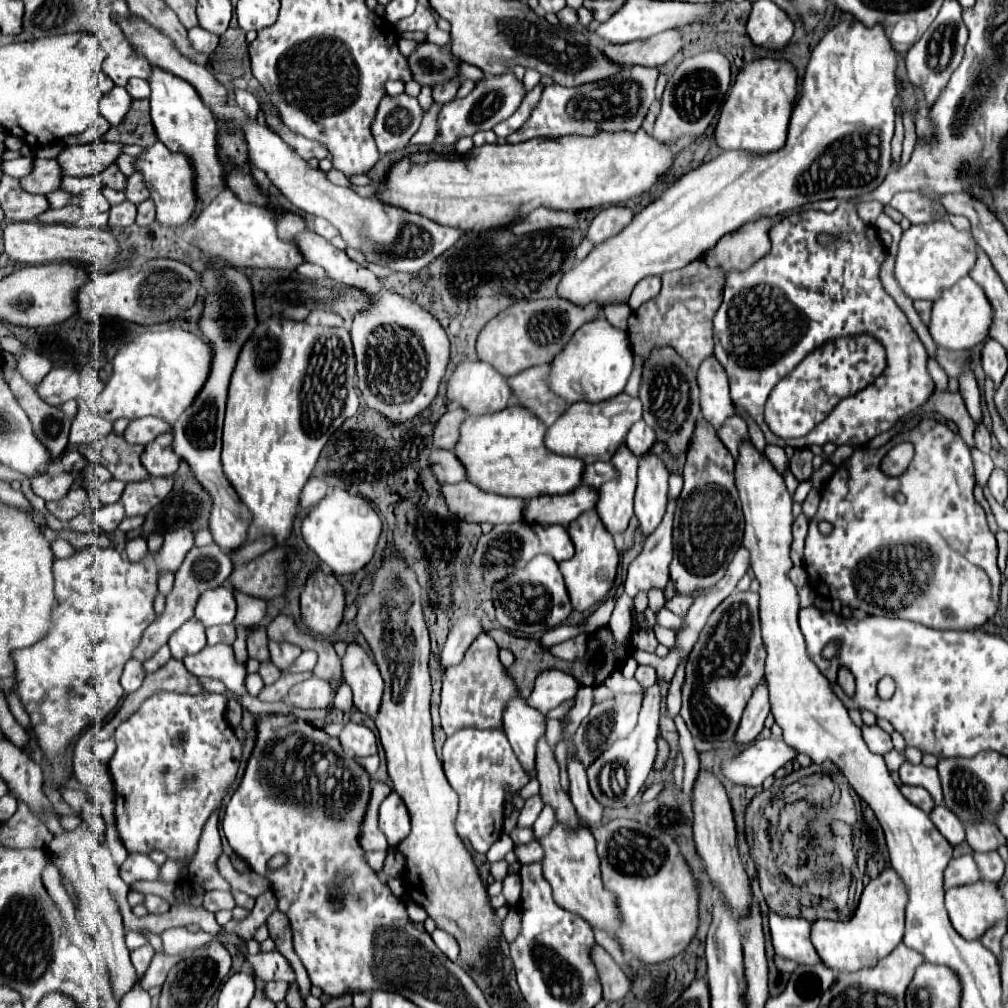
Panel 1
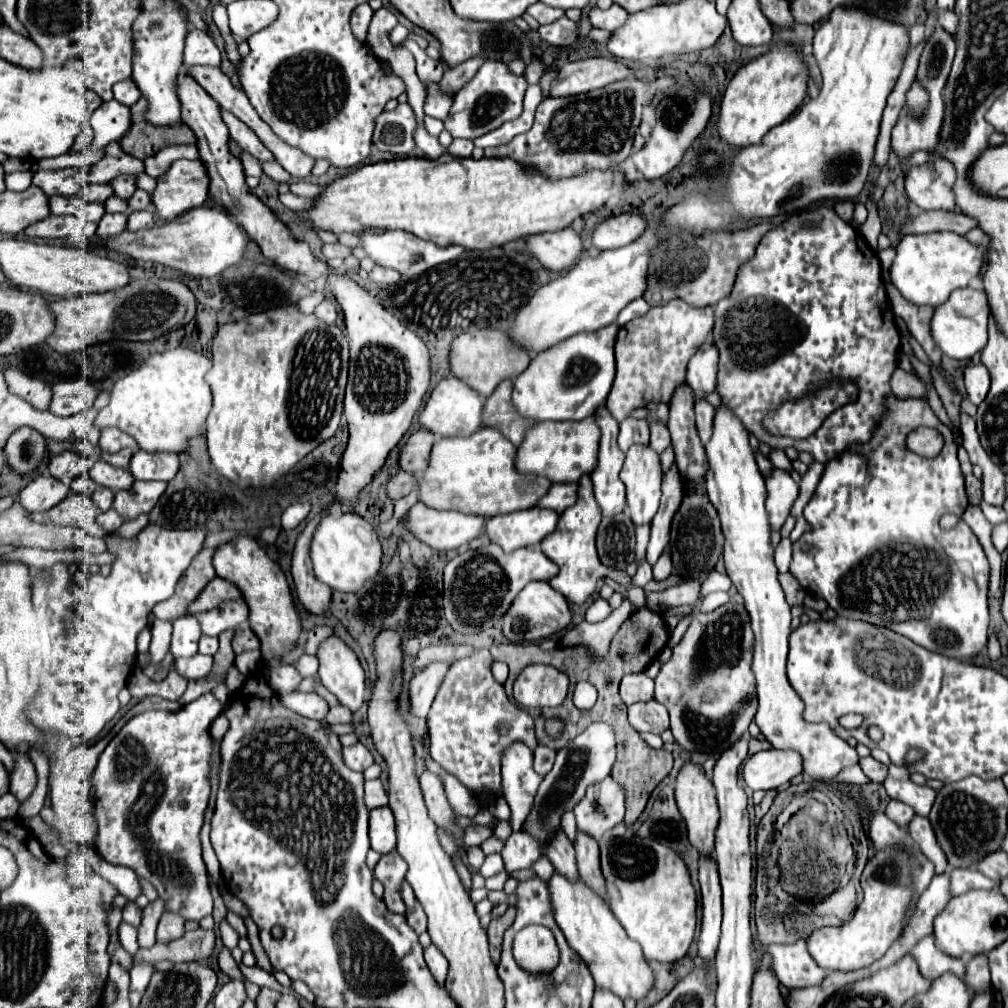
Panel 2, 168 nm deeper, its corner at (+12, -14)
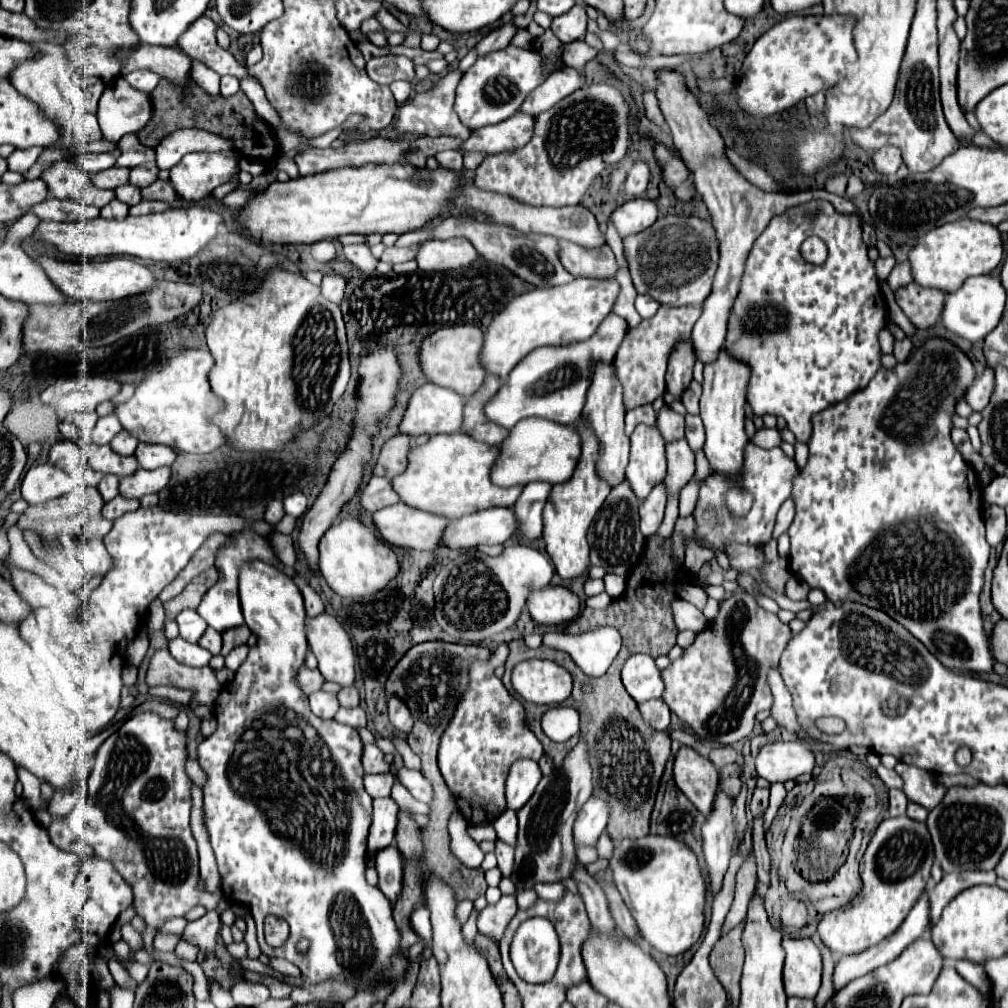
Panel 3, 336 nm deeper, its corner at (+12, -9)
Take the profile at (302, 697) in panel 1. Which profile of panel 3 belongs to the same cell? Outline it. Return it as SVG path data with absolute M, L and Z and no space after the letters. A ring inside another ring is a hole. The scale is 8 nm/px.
M317 691L315 695L309 695L309 705L311 705L311 711L321 719L333 719L333 715L339 709L337 697L325 691Z

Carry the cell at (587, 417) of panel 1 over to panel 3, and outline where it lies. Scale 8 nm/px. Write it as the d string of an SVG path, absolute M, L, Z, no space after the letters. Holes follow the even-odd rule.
M527 417L509 431L499 449L501 455L493 467L493 483L499 487L527 485L531 481L547 481L555 485L571 479L581 457L581 435L577 423L559 425L541 417Z

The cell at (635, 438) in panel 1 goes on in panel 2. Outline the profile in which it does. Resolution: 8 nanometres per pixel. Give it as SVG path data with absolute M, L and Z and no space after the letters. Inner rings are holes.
M627 418L627 420L621 424L619 448L621 448L623 452L627 452L631 444L649 444L649 424L647 424L647 420Z

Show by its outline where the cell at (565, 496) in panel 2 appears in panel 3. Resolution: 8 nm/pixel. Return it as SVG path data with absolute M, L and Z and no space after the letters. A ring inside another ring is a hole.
M535 481L525 485L523 495L517 499L517 503L513 505L515 515L517 515L517 523L519 523L519 533L527 539L533 541L537 537L541 537L541 511L543 505L549 499L549 489L553 485L547 481Z

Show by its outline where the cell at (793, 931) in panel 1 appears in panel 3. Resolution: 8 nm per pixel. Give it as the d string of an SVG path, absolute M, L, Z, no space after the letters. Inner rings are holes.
M783 939L787 953L783 967L783 983L787 995L813 999L821 987L823 957L811 939Z

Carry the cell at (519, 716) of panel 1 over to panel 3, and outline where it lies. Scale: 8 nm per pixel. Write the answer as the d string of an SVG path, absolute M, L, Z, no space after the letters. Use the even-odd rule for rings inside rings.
M531 759L515 761L507 775L507 807L519 811L533 795L539 779L541 771L535 761Z

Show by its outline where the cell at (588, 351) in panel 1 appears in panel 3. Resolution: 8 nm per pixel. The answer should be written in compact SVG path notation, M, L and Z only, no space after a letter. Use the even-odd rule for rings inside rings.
M611 313L609 319L599 325L597 333L587 341L557 347L539 347L531 351L515 365L507 383L485 405L485 415L505 429L511 429L517 421L525 417L543 417L563 425L575 423L581 417L585 393L591 385L597 363L613 363L627 329L627 321Z

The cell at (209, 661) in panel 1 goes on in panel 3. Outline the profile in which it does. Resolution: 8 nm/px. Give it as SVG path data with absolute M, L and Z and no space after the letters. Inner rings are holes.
M181 637L169 641L169 653L183 665L189 665L189 667L205 667L209 665L209 651L205 651L203 647L195 645L195 643L187 643L183 641Z

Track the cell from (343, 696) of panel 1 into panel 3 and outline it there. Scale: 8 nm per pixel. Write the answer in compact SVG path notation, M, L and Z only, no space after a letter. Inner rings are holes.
M341 707L335 715L335 721L343 723L343 725L351 725L351 727L365 727L367 717L365 717L365 711L361 707L353 707L353 709Z

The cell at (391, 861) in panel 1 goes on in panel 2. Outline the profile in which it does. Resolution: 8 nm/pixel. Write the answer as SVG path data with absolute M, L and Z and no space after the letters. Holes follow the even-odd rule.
M395 850L381 856L379 864L375 866L375 878L379 878L384 886L383 901L387 909L390 912L403 915L406 912L406 907L399 896L399 890L401 890L405 872L407 872L407 864Z

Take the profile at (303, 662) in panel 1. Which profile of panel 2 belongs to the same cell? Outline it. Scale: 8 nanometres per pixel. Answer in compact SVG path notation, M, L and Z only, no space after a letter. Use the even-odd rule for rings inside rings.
M303 654L295 664L295 668L301 670L301 676L315 676L317 674L317 666L319 666L317 658L315 656L307 656L307 654Z

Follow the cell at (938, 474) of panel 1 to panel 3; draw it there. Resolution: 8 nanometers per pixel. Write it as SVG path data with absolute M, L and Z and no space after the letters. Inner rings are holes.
M931 339L921 349L917 349L907 363L899 363L893 371L881 367L875 379L861 391L849 395L845 401L817 413L811 417L813 437L809 441L809 463L793 481L795 497L795 519L789 527L791 537L791 555L789 567L791 573L803 579L809 587L823 589L831 603L863 603L867 607L885 611L889 617L897 619L913 637L917 637L945 667L955 671L991 671L993 655L989 651L989 641L983 629L983 615L979 605L979 595L983 591L983 571L989 561L989 543L985 541L985 525L981 517L981 487L977 485L977 475L971 465L961 457L957 447L951 441L951 415L955 411L955 401L965 395L967 387L975 379L975 369L969 357L953 347L949 341ZM921 431L929 433L929 439L921 439ZM967 475L973 475L973 485Z

